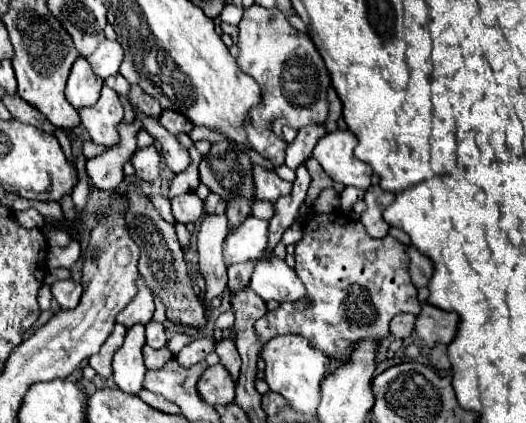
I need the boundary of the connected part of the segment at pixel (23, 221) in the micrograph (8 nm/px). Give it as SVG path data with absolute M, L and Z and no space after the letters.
M24 209L24 211L18 211L16 213L16 219L18 219L18 223L22 225L22 227L38 227L38 229L42 229L44 227L44 217L36 211L36 209Z

